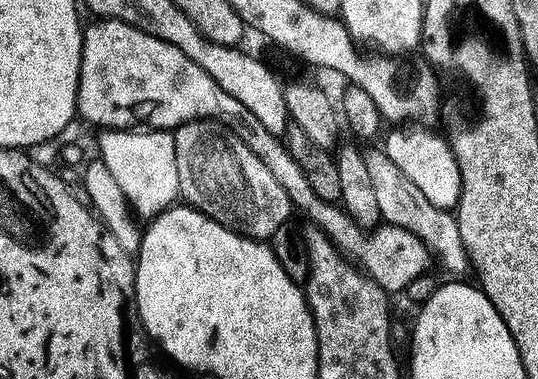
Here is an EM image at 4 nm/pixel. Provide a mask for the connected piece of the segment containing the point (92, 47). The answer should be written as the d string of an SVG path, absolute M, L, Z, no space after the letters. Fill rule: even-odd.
M107 18L105 21L96 21L96 24L94 24L92 27L89 26L85 30L83 63L82 69L80 70L79 101L77 103L77 112L79 118L83 122L86 122L87 124L92 123L100 127L99 129L103 130L131 130L135 127L147 127L153 130L175 131L179 129L179 127L188 123L192 123L194 121L217 121L218 123L229 127L233 134L238 136L241 141L248 145L249 149L251 149L254 154L258 155L258 157L262 159L262 162L266 164L266 167L268 167L268 169L270 169L271 173L280 184L280 186L284 187L284 191L288 193L288 197L292 201L293 208L295 210L298 210L299 212L301 210L313 222L312 225L317 230L322 230L326 232L326 234L328 235L328 239L331 240L331 242L335 244L335 246L339 248L339 250L343 252L343 254L347 256L348 259L352 260L352 262L357 263L362 271L371 276L375 283L383 288L383 290L388 292L390 295L395 295L395 293L401 294L402 292L405 292L405 290L412 283L414 283L416 279L424 274L427 274L429 270L432 269L432 263L434 265L434 257L431 250L427 248L425 243L422 242L422 240L418 236L410 233L410 231L389 225L381 225L375 228L373 230L373 233L371 233L369 230L360 227L352 218L349 217L349 215L347 215L347 212L344 211L341 206L322 201L322 199L318 197L314 189L311 188L310 181L306 180L305 171L302 169L300 163L296 161L295 154L289 148L288 150L286 149L285 145L283 144L284 141L279 136L270 133L270 131L266 129L266 125L262 124L262 121L259 121L258 117L254 116L254 113L251 113L248 109L246 109L246 107L242 105L240 101L235 100L234 97L230 97L230 95L226 93L226 91L222 89L222 87L218 85L217 82L214 81L214 79L210 77L210 75L206 73L206 71L202 69L200 65L198 65L194 61L191 61L190 57L187 57L186 53L182 53L182 51L178 49L177 46L170 45L169 43L163 42L158 38L154 38L153 35L145 33L145 31L141 30L138 27L130 26L129 23L119 22L117 19Z

